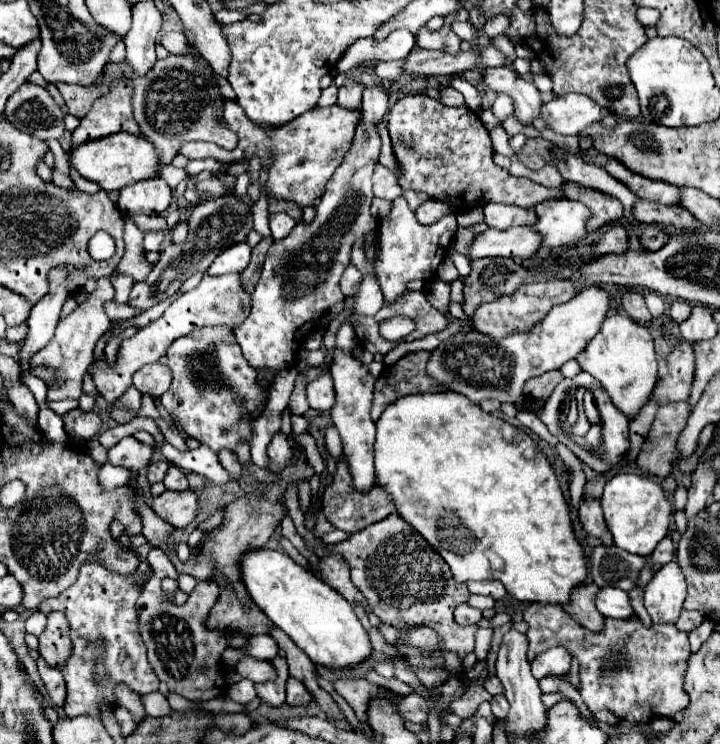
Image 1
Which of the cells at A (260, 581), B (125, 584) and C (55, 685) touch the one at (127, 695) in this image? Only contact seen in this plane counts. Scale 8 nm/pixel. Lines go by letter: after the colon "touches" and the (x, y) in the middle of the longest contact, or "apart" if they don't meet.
A: apart
B: touches (128, 685)
C: apart

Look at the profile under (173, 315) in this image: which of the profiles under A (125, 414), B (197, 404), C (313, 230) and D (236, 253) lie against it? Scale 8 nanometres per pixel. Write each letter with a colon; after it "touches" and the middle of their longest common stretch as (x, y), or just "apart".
A: touches (121, 395)
B: touches (199, 328)
C: touches (247, 315)
D: touches (222, 274)

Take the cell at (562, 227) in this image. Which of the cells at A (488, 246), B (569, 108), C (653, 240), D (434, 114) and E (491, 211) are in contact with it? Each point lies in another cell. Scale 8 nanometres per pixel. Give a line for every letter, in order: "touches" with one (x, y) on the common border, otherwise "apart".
A: touches (537, 232)
B: apart
C: apart
D: touches (545, 200)
E: touches (535, 216)

